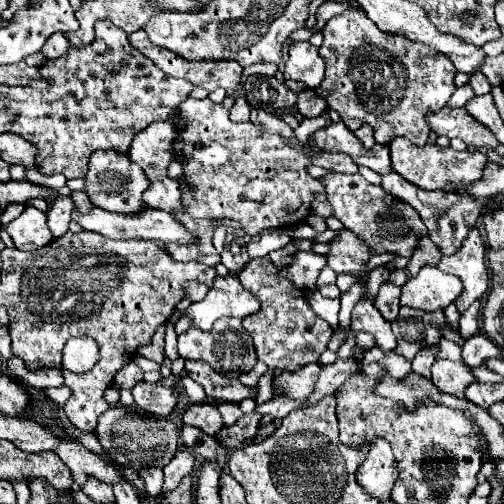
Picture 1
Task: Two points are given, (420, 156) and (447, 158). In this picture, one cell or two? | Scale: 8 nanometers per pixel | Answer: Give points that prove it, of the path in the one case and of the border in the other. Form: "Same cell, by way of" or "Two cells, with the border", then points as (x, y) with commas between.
Same cell, by way of (433, 155)

